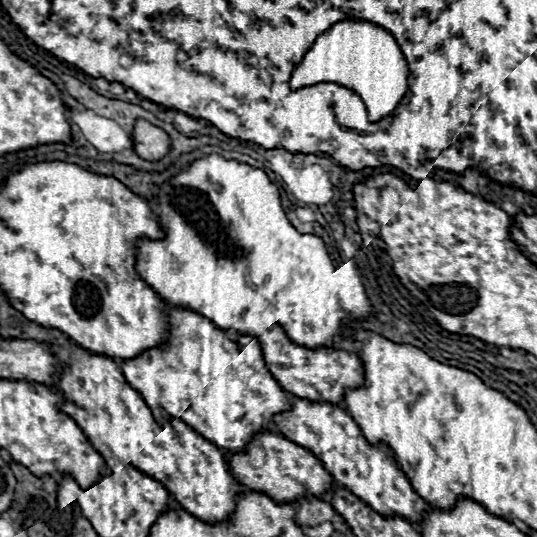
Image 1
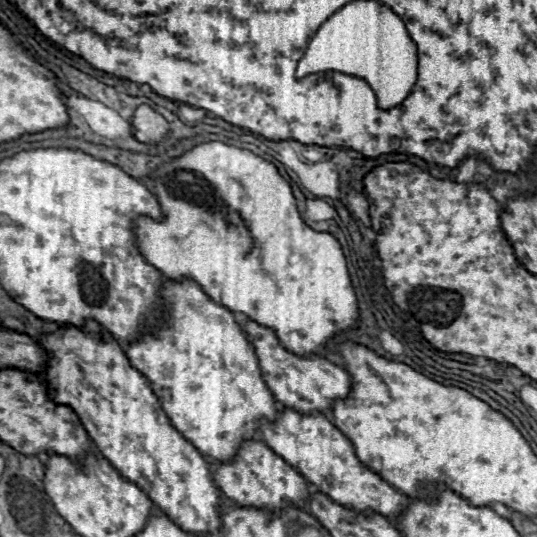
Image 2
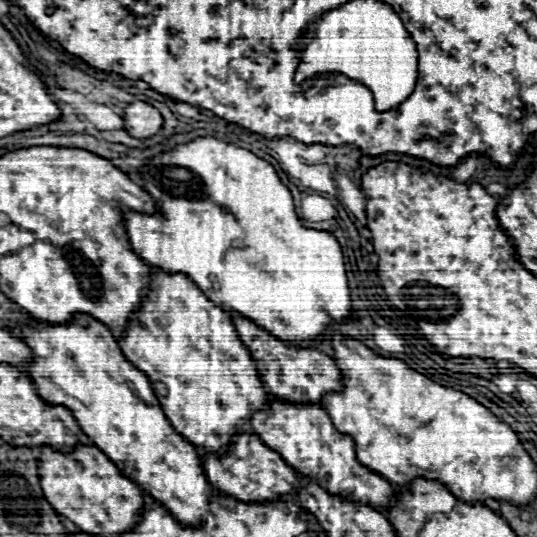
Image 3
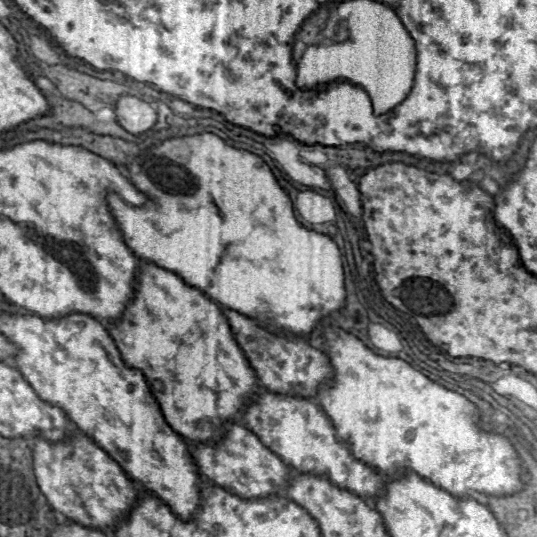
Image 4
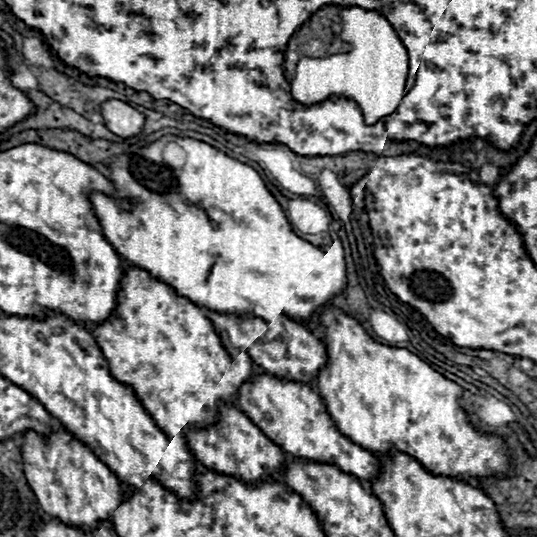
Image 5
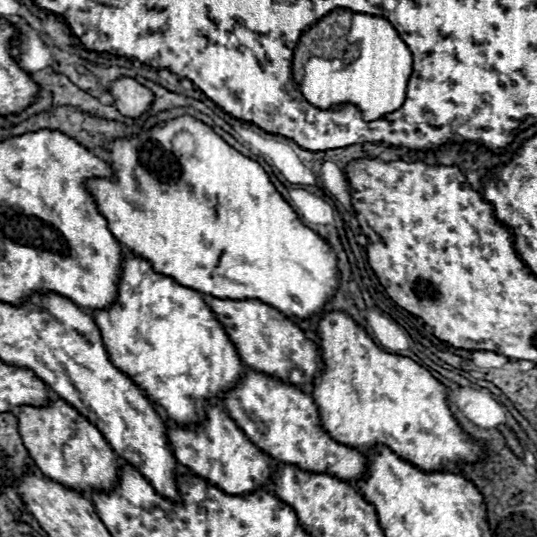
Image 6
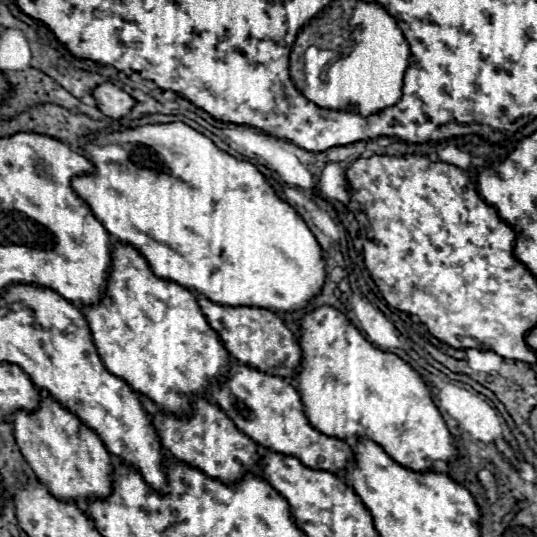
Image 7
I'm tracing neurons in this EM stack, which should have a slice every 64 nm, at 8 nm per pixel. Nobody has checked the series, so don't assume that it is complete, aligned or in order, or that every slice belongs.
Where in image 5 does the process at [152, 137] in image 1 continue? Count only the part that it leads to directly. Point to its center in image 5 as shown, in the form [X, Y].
[125, 122]

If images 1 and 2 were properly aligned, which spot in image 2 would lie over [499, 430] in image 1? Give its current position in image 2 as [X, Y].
[486, 431]

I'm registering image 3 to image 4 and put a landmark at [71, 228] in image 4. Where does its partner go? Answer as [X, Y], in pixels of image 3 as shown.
[71, 228]

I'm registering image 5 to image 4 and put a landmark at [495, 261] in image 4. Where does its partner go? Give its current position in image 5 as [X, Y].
[501, 253]

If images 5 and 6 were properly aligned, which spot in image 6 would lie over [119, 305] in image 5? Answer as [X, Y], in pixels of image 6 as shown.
[127, 296]

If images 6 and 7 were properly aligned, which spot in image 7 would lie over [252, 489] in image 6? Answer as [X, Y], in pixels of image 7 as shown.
[249, 481]

